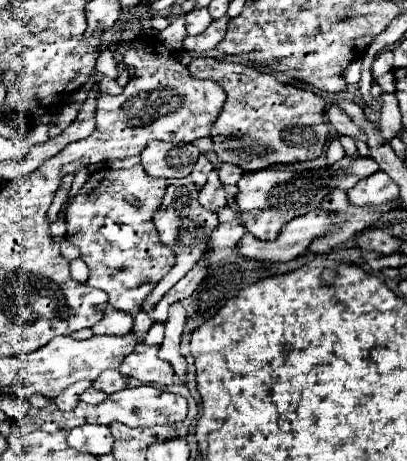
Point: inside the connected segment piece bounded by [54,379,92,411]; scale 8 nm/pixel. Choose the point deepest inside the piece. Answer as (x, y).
(68, 399)

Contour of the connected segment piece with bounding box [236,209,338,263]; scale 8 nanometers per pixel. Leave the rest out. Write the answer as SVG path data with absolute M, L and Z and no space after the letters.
M312 209L310 213L298 217L298 219L292 219L286 227L282 227L280 235L276 241L258 241L254 235L246 233L238 245L236 245L236 253L242 257L242 259L250 259L250 261L260 261L260 263L286 263L286 261L292 261L296 259L298 255L302 255L306 251L306 247L310 245L310 241L318 235L324 235L328 233L330 229L334 229L334 221L338 219L338 215L334 213L326 213L322 209Z

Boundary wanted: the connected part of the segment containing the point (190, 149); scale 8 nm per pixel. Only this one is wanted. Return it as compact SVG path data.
M148 143L140 157L142 167L150 177L182 179L192 173L194 163L200 157L200 149L192 143L176 147L170 143Z

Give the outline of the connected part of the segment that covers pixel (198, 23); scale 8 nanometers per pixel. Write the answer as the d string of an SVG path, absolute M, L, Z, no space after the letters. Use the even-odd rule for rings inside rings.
M194 9L186 15L186 31L188 35L200 35L212 23L212 15L208 9Z

